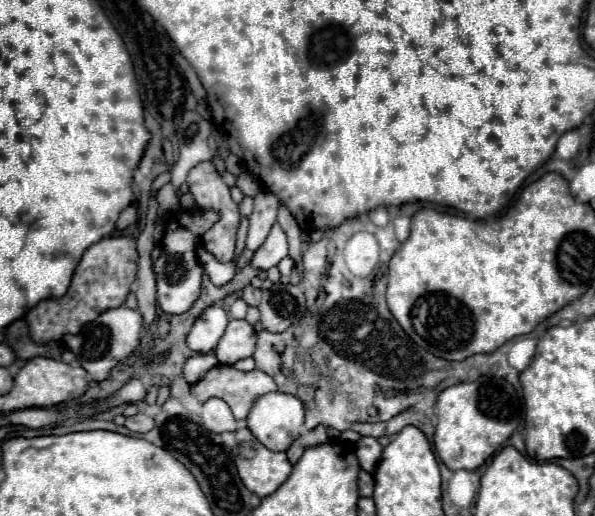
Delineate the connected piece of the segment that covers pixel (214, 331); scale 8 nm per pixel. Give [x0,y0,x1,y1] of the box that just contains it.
[187,306,229,352]

